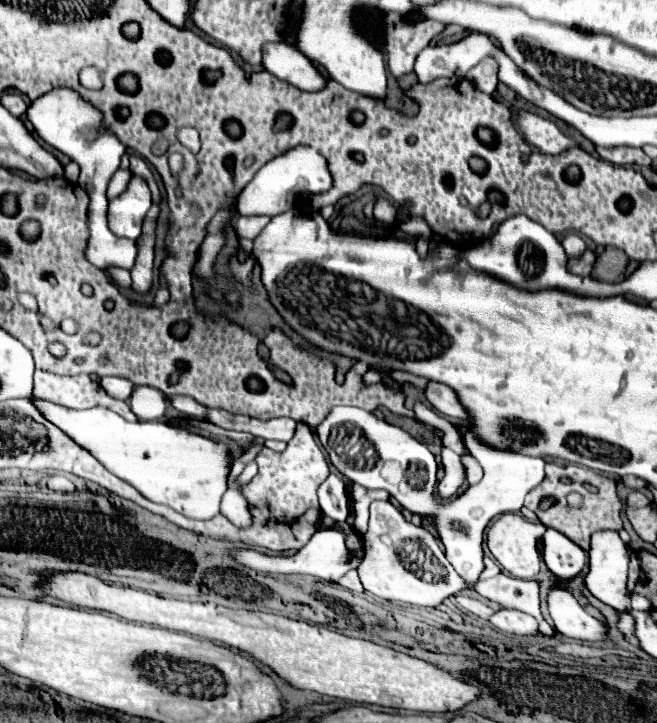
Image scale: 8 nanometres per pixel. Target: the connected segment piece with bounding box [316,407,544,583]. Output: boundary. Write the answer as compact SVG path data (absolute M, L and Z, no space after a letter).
M334 407L316 427L316 433L330 457L330 463L340 471L340 475L366 489L384 489L402 505L402 509L420 515L422 519L430 517L434 521L436 535L444 545L446 559L468 583L478 581L478 575L484 569L482 537L486 525L500 513L520 511L526 493L544 479L544 459L488 447L468 431L463 442L465 447L472 447L472 457L480 461L484 470L482 481L470 485L454 501L442 501L436 497L438 479L434 455L424 443L416 441L404 429L394 427L358 407Z

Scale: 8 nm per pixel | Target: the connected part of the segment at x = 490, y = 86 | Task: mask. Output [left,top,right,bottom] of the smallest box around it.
[466,57,498,93]

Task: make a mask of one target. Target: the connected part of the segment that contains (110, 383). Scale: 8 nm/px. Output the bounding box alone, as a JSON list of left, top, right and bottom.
[100,377,134,399]

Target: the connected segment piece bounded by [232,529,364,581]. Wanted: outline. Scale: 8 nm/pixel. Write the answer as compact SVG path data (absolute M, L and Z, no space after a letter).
M320 529L296 555L286 557L286 555L264 555L256 549L238 549L232 553L234 559L250 569L256 571L264 571L264 573L306 573L306 575L314 575L318 579L324 581L336 581L342 575L346 575L350 569L356 569L364 557L364 549L360 549L358 553L348 551L346 547L346 535L342 531L336 529Z

